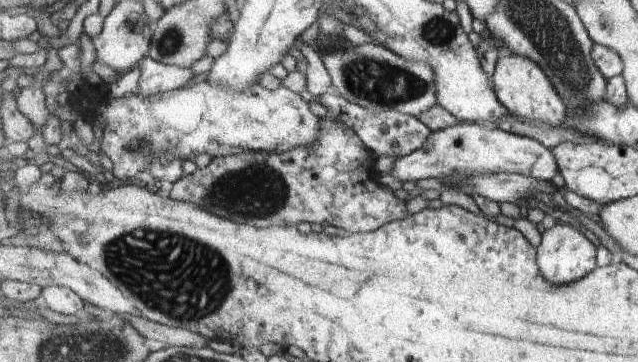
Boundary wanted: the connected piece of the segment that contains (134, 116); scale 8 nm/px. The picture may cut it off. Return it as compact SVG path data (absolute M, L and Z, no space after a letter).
M198 82L192 86L185 86L181 89L176 89L175 91L170 91L167 93L158 93L152 96L144 96L138 92L128 93L125 97L115 98L115 100L110 100L110 102L102 102L96 112L100 112L100 116L103 119L103 139L101 143L96 145L98 149L104 156L107 156L112 164L112 171L109 176L109 180L113 182L133 182L136 181L136 176L142 174L142 172L149 171L155 159L157 157L162 157L165 153L171 153L176 159L193 160L196 156L200 154L208 154L212 159L216 157L223 157L228 155L237 155L243 151L264 151L264 152L279 152L286 153L291 151L293 148L312 145L313 142L318 138L320 134L320 119L310 110L308 106L308 101L304 100L300 94L290 90L288 87L280 84L277 89L268 90L260 84L255 84L252 88L246 89L245 91L235 91L230 87L225 87L222 85L215 85L214 83Z

